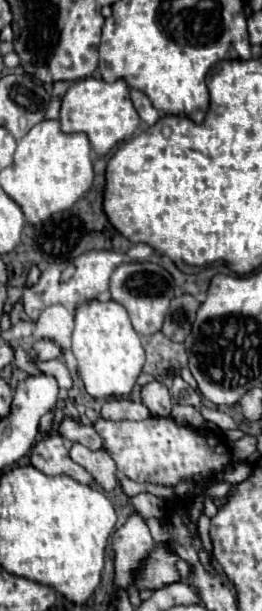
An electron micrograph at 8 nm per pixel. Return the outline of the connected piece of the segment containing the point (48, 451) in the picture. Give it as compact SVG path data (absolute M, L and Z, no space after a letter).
M46 435L42 437L30 453L30 463L40 469L46 475L68 475L80 483L92 485L90 473L74 463L68 455L68 449L64 447L62 439L58 435Z

